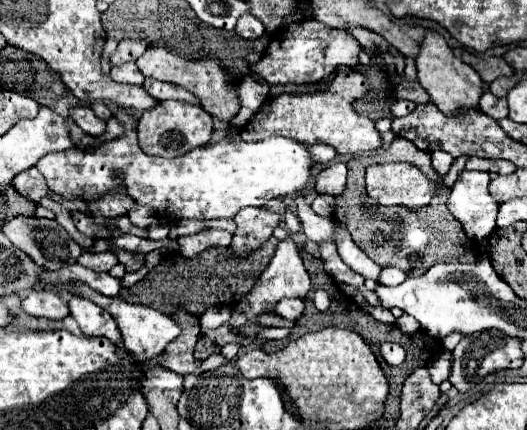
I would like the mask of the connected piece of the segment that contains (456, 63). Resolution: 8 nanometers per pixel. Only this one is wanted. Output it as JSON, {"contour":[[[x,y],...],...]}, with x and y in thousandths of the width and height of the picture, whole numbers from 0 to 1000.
{"contour":[[[820,70],[808,74],[801,116],[797,116],[793,135],[789,135],[789,158],[793,158],[793,191],[816,219],[820,237],[846,270],[869,270],[873,251],[877,256],[911,256],[907,237],[911,237],[911,223],[918,219],[915,181],[907,177],[907,167],[896,153],[880,149],[877,140],[869,140],[858,126],[846,93],[831,74],[820,74]]]}

